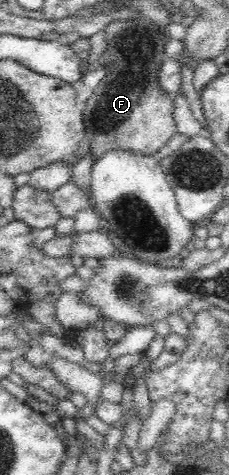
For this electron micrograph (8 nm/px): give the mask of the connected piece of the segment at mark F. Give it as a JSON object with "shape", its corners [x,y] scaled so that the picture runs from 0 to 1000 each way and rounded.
{"shape":[[[633,36],[493,42],[459,55],[463,101],[441,114],[441,118],[459,118],[459,131],[437,137],[459,145],[459,160],[441,164],[415,198],[380,213],[371,240],[358,240],[376,284],[406,293],[393,309],[415,328],[415,341],[480,314],[511,309],[681,328],[686,318],[716,309],[760,284],[777,282],[773,259],[764,259],[764,202],[712,192],[690,168],[712,128],[729,122],[721,95],[734,80],[738,72],[721,65],[721,57],[699,59],[690,51]]]}

